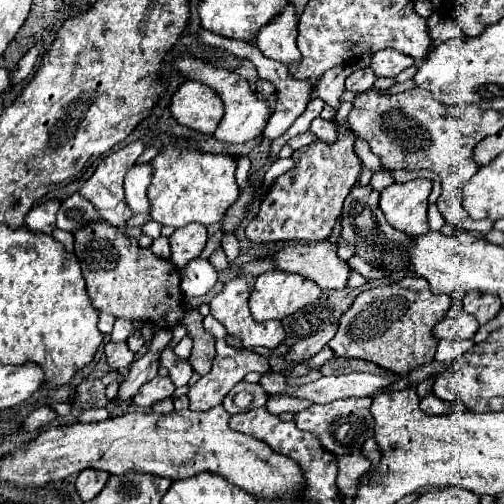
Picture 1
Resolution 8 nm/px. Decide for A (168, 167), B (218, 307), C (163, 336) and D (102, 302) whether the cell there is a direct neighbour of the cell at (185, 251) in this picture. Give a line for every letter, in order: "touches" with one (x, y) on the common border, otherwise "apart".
A: touches (191, 223)
B: apart
C: apart
D: touches (174, 264)

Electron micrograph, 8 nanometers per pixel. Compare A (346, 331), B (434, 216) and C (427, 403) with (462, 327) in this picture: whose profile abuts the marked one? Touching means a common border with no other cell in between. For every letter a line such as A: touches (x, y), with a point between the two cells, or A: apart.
A: touches (435, 326)
B: apart
C: apart

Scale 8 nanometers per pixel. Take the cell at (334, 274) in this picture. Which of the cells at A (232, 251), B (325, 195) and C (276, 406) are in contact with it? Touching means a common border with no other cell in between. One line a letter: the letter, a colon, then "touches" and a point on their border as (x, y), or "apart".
A: apart
B: touches (316, 241)
C: apart

